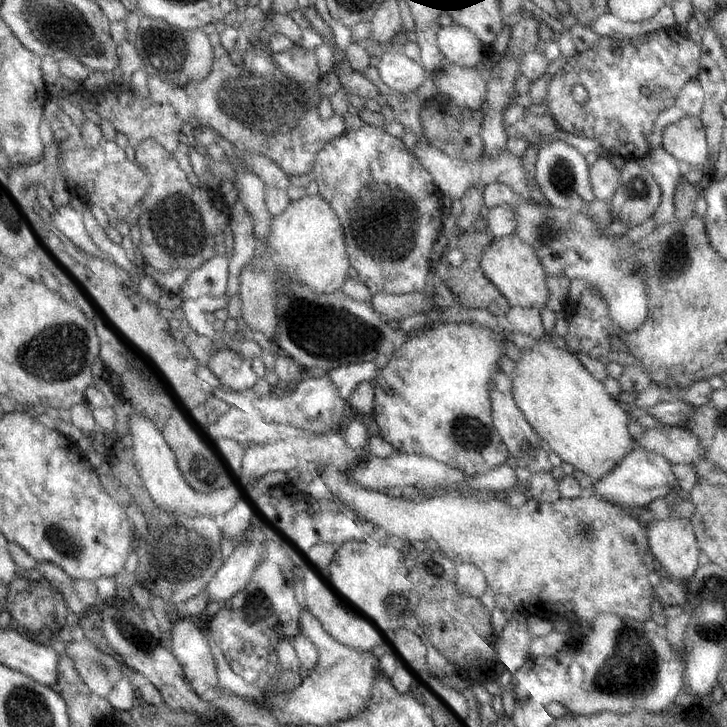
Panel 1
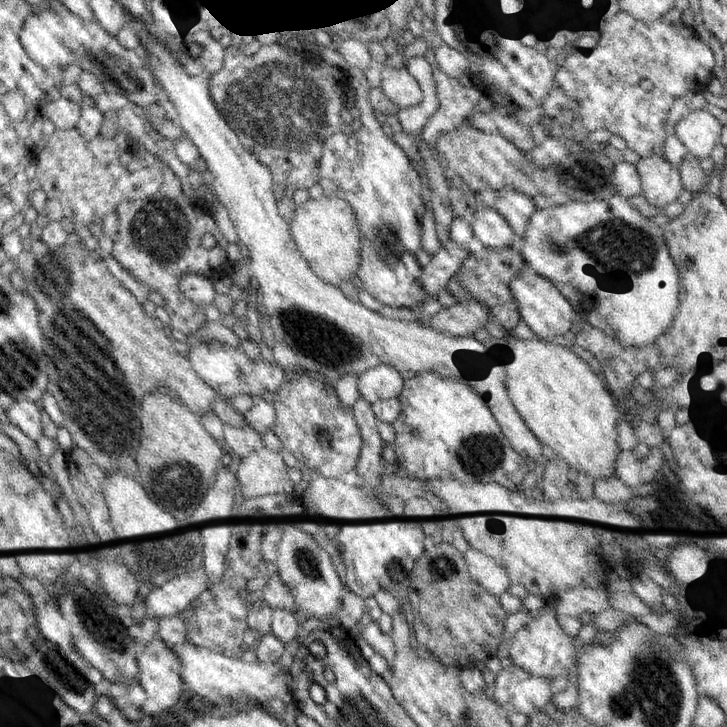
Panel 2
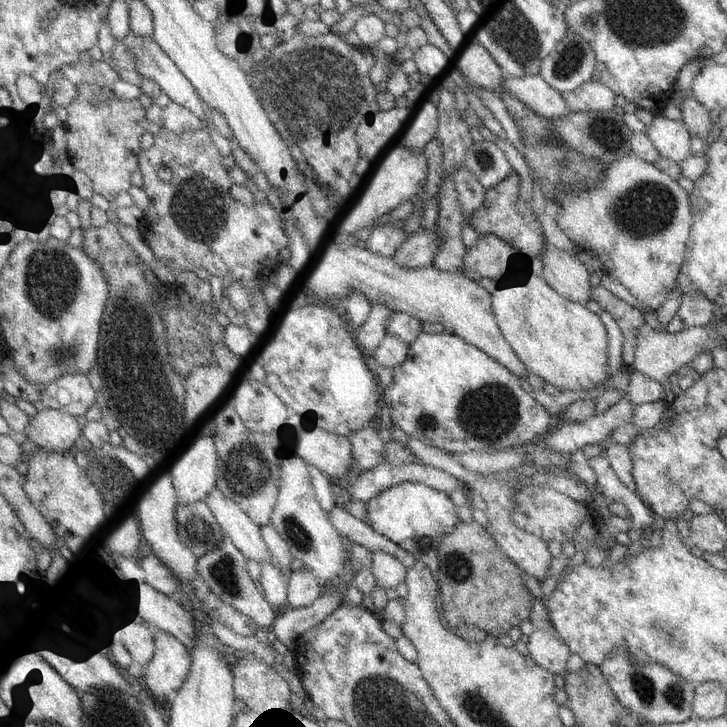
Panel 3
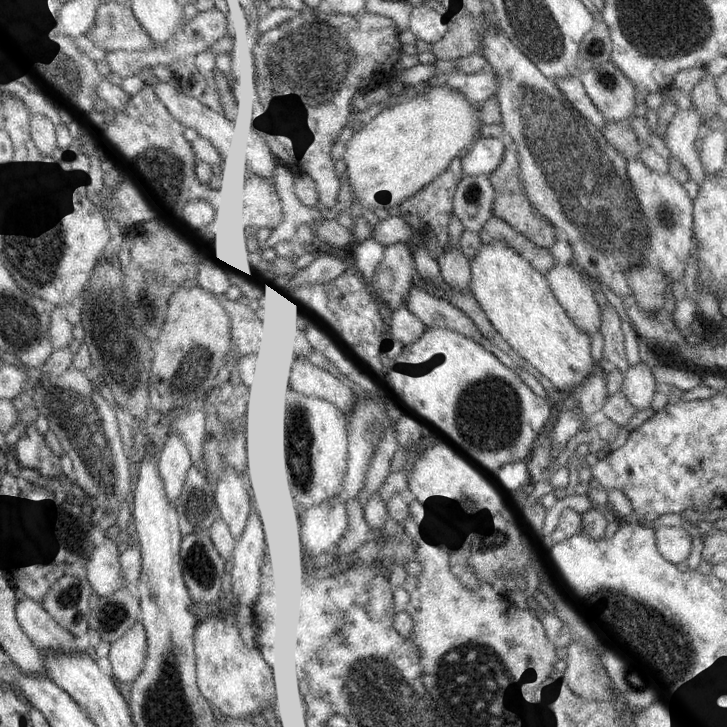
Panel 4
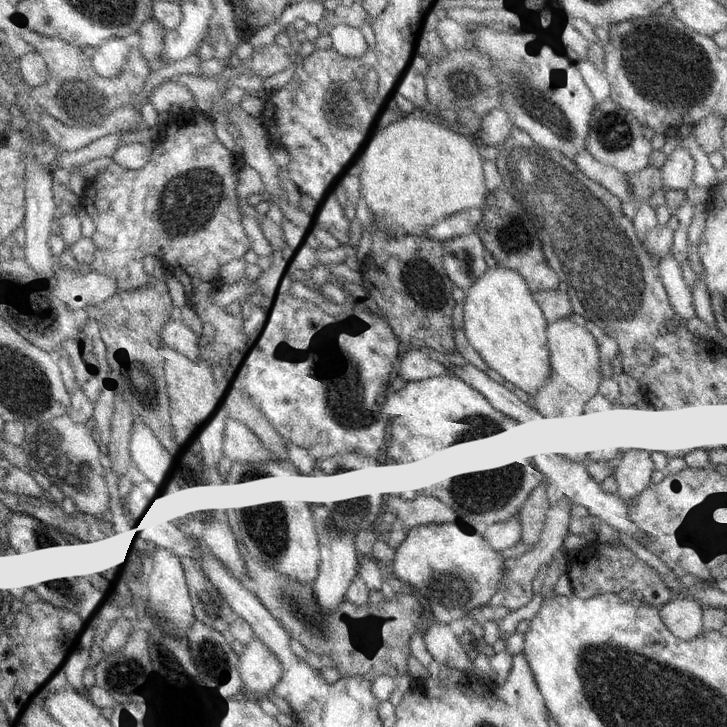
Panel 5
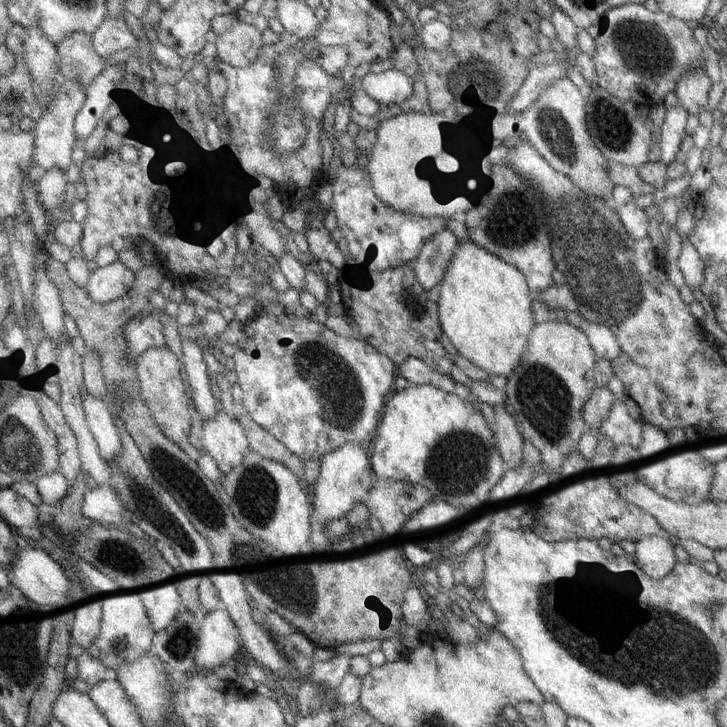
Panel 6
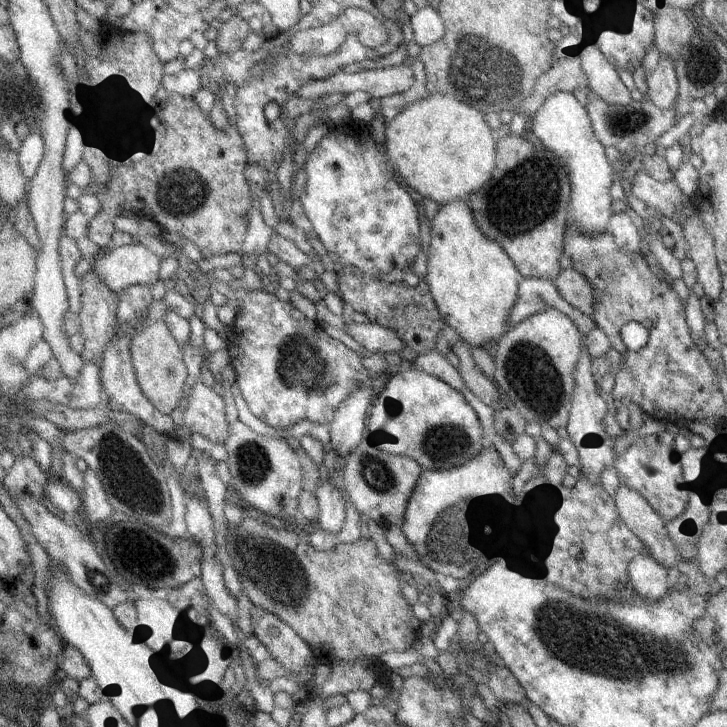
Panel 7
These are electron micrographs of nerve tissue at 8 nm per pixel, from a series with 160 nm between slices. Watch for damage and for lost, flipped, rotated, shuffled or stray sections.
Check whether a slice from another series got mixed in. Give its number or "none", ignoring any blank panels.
none

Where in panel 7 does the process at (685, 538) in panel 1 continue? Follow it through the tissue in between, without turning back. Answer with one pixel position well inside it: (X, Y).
(648, 578)

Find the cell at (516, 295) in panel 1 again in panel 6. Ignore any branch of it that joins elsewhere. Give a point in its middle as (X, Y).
(545, 395)

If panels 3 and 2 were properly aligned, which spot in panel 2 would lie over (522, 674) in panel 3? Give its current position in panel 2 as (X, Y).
(488, 704)

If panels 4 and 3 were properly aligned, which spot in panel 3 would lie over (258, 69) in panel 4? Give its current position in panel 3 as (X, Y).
(277, 83)

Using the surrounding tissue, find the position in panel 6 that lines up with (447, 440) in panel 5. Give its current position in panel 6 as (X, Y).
(427, 451)

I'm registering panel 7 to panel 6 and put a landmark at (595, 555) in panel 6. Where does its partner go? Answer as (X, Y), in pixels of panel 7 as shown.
(600, 573)

